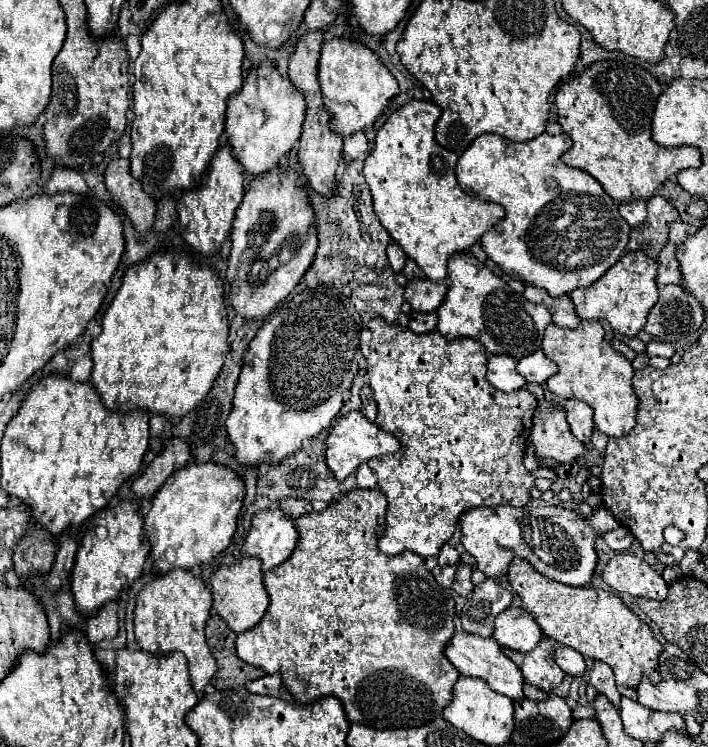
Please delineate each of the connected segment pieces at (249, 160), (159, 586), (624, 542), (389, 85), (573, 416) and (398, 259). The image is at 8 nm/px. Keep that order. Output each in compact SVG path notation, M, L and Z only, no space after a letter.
M271 62L253 66L243 82L243 88L237 96L229 98L225 132L229 138L231 152L235 160L243 166L243 172L249 180L261 176L277 166L281 166L295 146L295 140L301 136L301 124L305 116L305 100L295 92L289 80L283 80L277 68Z
M175 568L145 584L145 588L137 596L135 608L135 636L139 646L151 654L185 654L189 664L189 678L197 696L203 694L203 688L217 672L217 662L205 642L205 624L209 620L211 604L213 596L203 580L195 578L187 570Z
M621 526L621 528L617 528L617 530L607 532L607 534L603 536L603 540L609 544L611 550L615 550L615 552L625 552L625 550L633 544L635 536L631 536L631 532Z
M333 38L331 42L323 44L317 76L323 104L331 116L329 128L339 136L351 136L373 126L389 100L399 94L397 80L381 64L381 60L363 44L343 38Z
M567 400L567 402L561 404L561 408L567 410L567 422L569 422L571 434L581 444L589 444L591 442L591 434L595 430L591 406L589 404L583 404L579 400Z
M391 242L389 248L387 248L387 254L389 254L389 262L391 262L391 266L393 266L395 274L397 274L405 266L405 252L397 242Z

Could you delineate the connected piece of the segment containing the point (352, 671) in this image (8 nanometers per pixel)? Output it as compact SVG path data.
M371 488L371 490L349 490L347 494L343 494L341 498L337 498L335 502L331 502L323 512L311 512L305 514L297 520L297 530L299 530L299 544L295 548L295 552L277 568L273 568L271 572L265 572L265 588L269 592L271 604L263 616L263 620L247 630L241 632L237 636L237 656L247 662L253 664L261 670L265 670L267 674L279 672L283 676L283 686L285 690L301 704L311 704L315 702L319 696L337 696L343 702L345 714L349 722L359 722L377 730L385 730L385 728L415 728L415 726L423 726L427 722L431 722L435 716L441 714L441 710L453 700L453 686L459 680L459 672L457 668L445 658L445 646L449 644L449 640L455 634L455 612L451 608L451 604L447 604L443 600L441 594L441 586L435 582L435 578L431 576L431 572L425 566L425 560L421 556L405 551L401 556L387 556L377 548L377 540L381 538L381 534L385 532L385 514L387 514L387 498L379 488Z

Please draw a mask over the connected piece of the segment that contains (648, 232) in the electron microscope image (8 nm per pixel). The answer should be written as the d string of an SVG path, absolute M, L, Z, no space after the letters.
M653 196L647 200L647 218L633 228L627 250L643 250L647 256L657 258L663 244L667 242L669 222L677 220L677 210L663 198Z

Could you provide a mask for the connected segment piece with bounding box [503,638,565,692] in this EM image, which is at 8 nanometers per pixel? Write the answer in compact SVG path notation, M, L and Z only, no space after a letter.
M543 638L541 644L531 652L515 652L511 648L503 648L503 654L509 656L521 670L525 682L535 684L543 690L553 690L565 678L565 672L555 664L555 648L561 648L557 640Z

